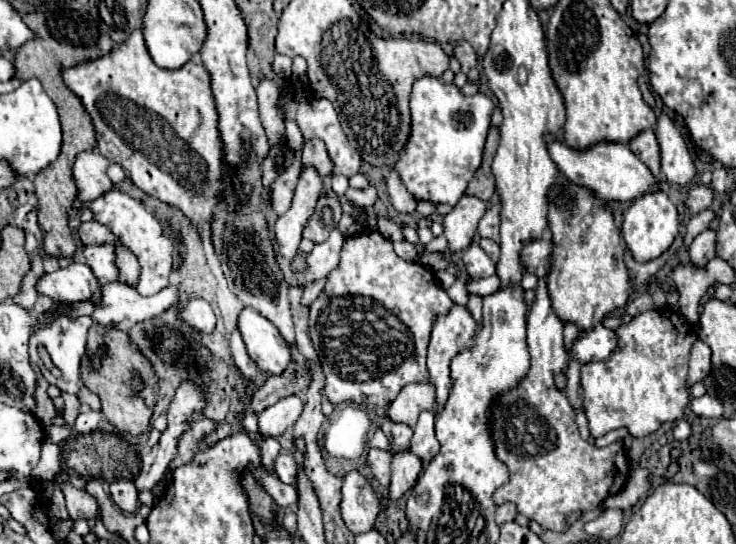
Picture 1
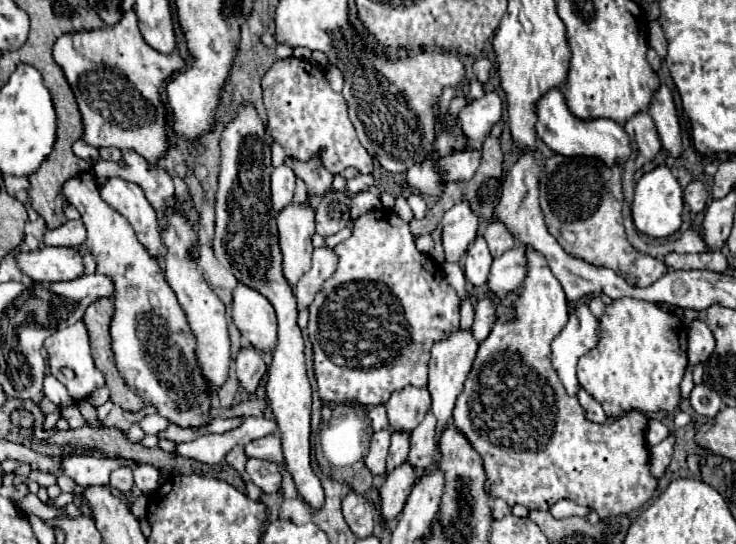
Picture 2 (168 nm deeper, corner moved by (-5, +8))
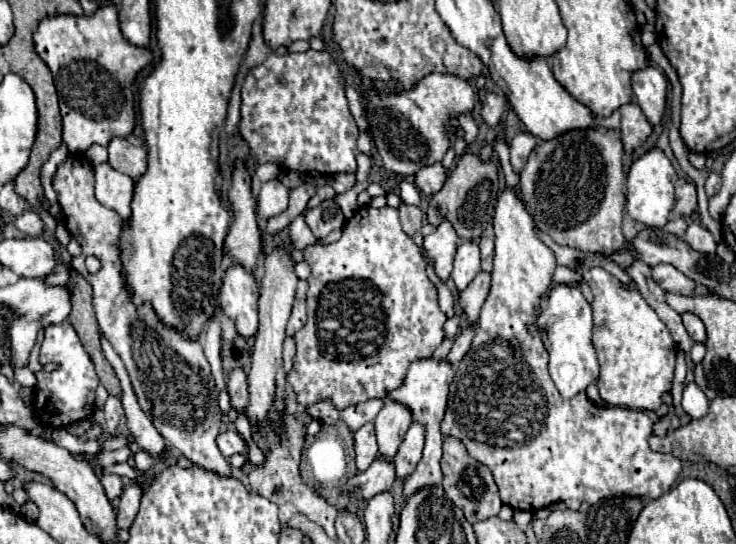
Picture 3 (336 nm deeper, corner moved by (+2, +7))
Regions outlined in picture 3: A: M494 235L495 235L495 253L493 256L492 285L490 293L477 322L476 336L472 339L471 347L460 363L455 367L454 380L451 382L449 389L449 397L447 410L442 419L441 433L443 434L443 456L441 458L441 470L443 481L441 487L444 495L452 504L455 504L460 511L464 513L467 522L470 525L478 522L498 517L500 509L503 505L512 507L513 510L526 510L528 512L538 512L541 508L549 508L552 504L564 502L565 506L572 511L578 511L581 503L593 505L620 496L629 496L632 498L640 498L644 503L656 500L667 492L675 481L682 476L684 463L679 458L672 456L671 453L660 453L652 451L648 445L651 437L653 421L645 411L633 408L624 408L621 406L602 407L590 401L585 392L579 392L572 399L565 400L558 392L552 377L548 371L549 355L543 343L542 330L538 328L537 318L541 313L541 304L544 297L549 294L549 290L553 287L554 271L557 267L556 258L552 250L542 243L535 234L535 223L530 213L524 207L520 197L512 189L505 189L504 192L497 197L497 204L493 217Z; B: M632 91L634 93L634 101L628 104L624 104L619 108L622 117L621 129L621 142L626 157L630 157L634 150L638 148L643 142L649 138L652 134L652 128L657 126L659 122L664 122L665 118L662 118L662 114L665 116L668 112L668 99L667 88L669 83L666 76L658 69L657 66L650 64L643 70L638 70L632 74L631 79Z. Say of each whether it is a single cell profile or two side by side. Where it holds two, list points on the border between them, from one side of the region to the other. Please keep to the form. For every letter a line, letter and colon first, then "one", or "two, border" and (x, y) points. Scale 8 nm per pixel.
A: two, border (443, 437), (455, 437), (474, 459), (488, 468), (503, 504)
B: two, border (634, 99), (642, 113), (652, 127)

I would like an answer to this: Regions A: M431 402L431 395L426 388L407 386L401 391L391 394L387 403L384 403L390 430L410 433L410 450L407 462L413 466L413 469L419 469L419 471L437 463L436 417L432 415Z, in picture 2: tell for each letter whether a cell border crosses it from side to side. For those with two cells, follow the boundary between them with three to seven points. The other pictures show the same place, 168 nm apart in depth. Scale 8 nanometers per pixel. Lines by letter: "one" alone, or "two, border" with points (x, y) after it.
A: two, border (430, 410), (420, 422), (410, 434)

